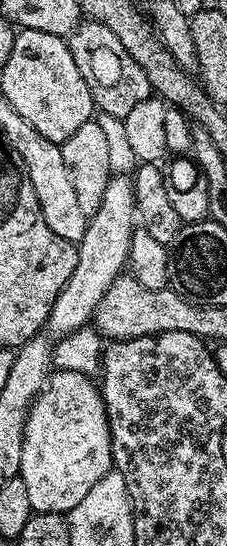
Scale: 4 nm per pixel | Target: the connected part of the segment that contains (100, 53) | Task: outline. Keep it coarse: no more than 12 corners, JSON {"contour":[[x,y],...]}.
{"contour":[[104,24],[66,41],[92,105],[116,120],[153,97],[143,69]]}

